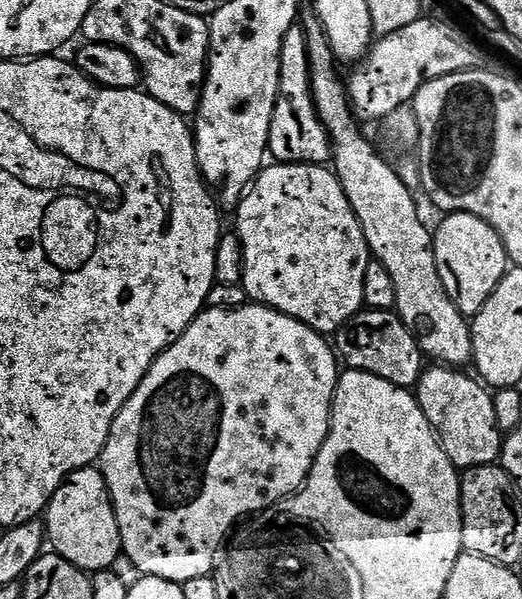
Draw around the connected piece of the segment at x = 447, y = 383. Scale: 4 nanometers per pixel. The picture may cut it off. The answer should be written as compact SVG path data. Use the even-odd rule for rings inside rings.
M432 364L421 374L414 387L418 404L426 420L430 420L440 447L461 472L475 466L493 465L502 449L502 432L494 416L494 397L483 382L471 373L464 373L468 372L455 366Z

